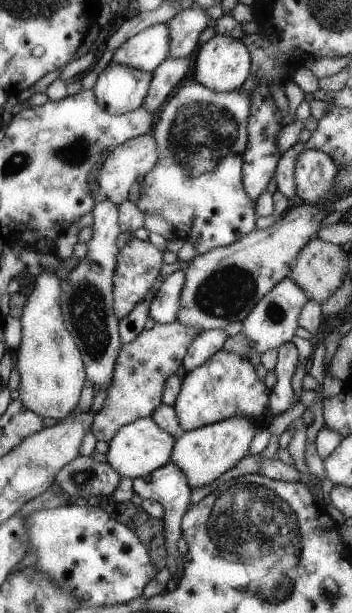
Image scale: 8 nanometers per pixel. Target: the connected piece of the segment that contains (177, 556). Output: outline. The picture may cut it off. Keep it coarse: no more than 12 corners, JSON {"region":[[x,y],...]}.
{"region":[[174,463],[133,480],[133,492],[165,509],[171,577],[183,573],[181,519],[190,505],[188,479]]}

